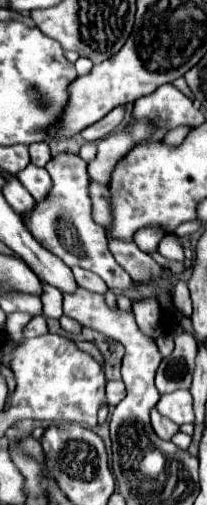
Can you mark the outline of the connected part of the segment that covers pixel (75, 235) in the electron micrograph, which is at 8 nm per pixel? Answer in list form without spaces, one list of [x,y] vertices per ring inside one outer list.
[[[63,151],[47,163],[47,171],[51,175],[53,187],[43,201],[37,201],[33,211],[25,213],[23,223],[29,233],[53,255],[57,255],[69,267],[83,267],[97,273],[107,287],[115,291],[123,291],[131,287],[131,277],[123,271],[123,267],[113,259],[107,249],[107,233],[101,225],[97,225],[91,217],[91,199],[89,199],[89,175],[87,163],[71,151]]]

